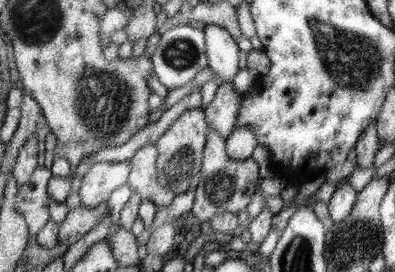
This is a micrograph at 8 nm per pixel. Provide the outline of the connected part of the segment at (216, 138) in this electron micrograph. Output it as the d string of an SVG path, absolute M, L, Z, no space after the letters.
M209 127L207 149L201 167L201 179L195 189L193 209L190 211L199 222L207 222L214 215L223 213L239 214L245 211L253 200L252 189L259 180L259 165L254 159L238 162L226 153L226 140Z

